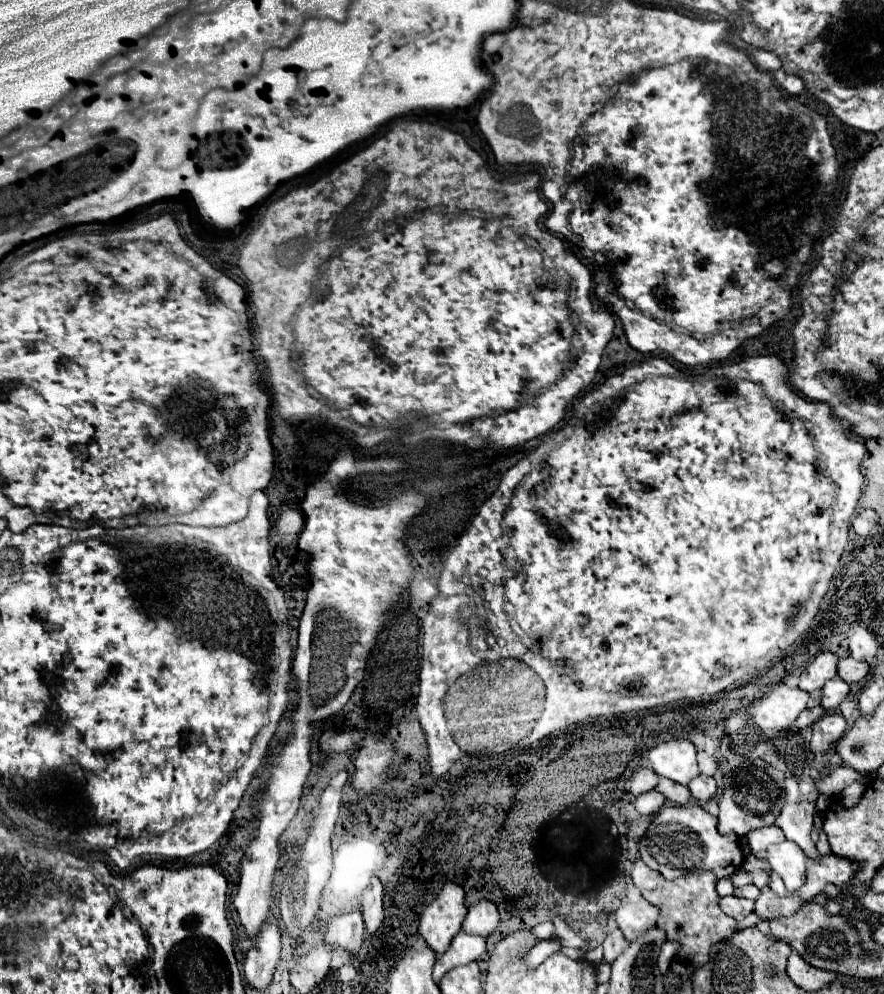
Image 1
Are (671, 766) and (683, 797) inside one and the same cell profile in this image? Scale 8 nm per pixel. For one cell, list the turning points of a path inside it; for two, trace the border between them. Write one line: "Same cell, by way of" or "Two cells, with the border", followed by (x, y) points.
Two cells, with the border (659, 776), (663, 776), (664, 778), (670, 779), (671, 781), (677, 782), (678, 784), (687, 785)

